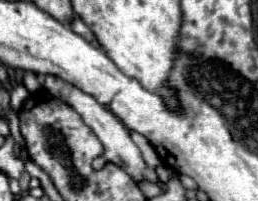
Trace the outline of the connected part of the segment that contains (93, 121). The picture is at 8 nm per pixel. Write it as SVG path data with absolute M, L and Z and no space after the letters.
M45 76L43 88L45 88L47 92L51 92L55 98L65 100L65 102L83 118L83 122L97 134L97 138L101 140L101 144L103 144L103 148L105 148L105 158L107 158L107 162L113 162L113 164L125 168L125 172L129 172L129 176L133 176L133 180L137 180L137 182L143 182L143 180L159 182L155 170L147 168L147 164L143 162L143 156L141 156L139 148L133 144L133 140L131 140L131 136L129 136L129 130L121 124L121 120L119 120L109 108L101 106L93 96L81 92L79 88L75 88L73 84L69 84L69 82L65 82L65 80L59 80L57 76Z

